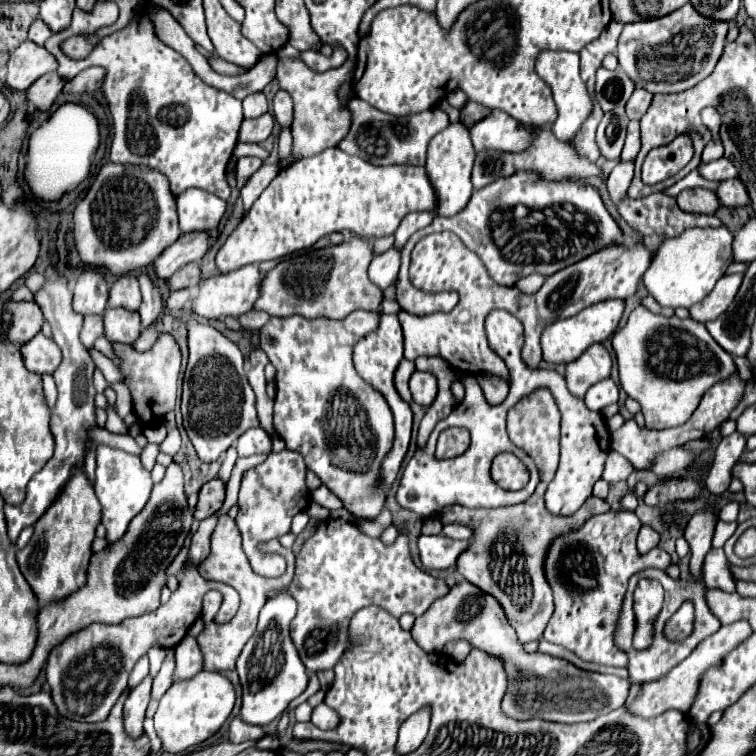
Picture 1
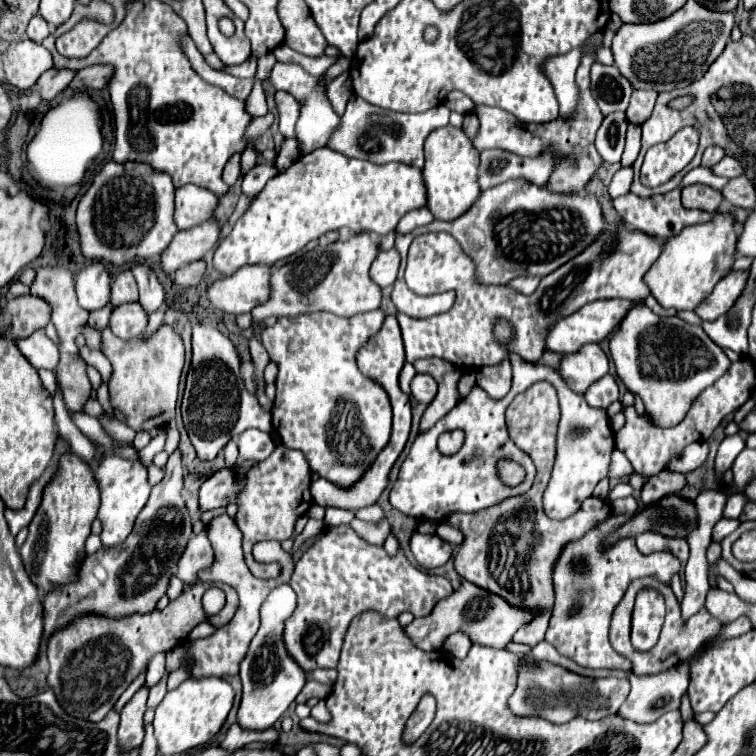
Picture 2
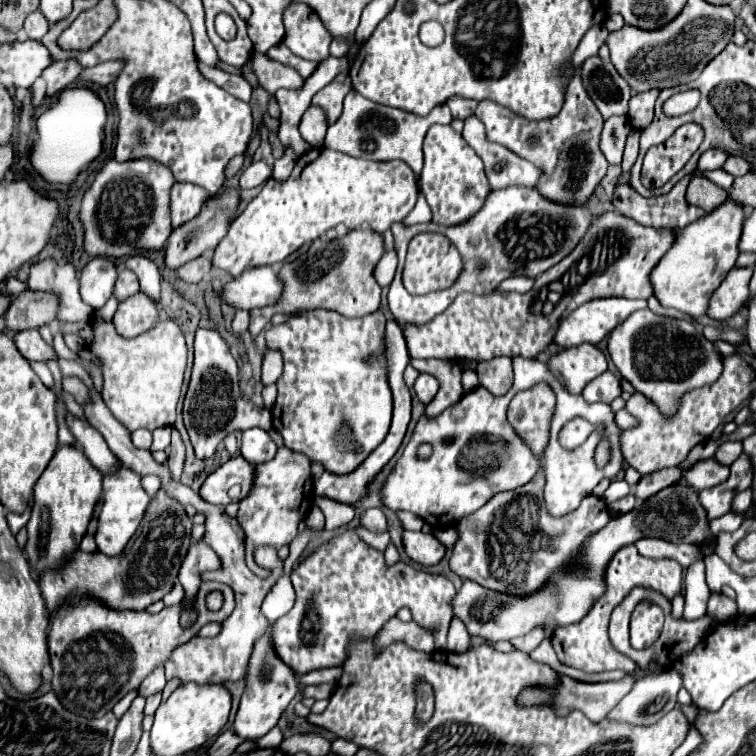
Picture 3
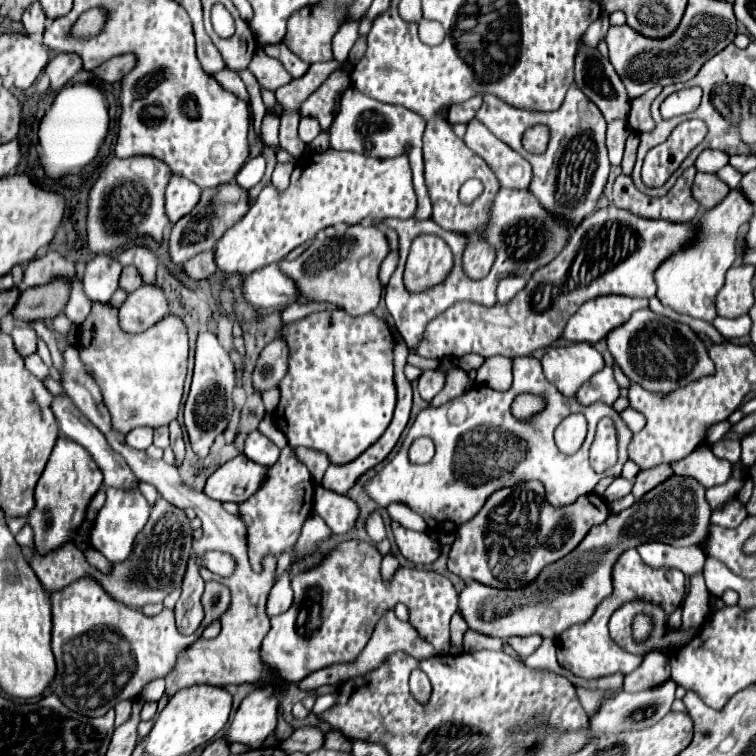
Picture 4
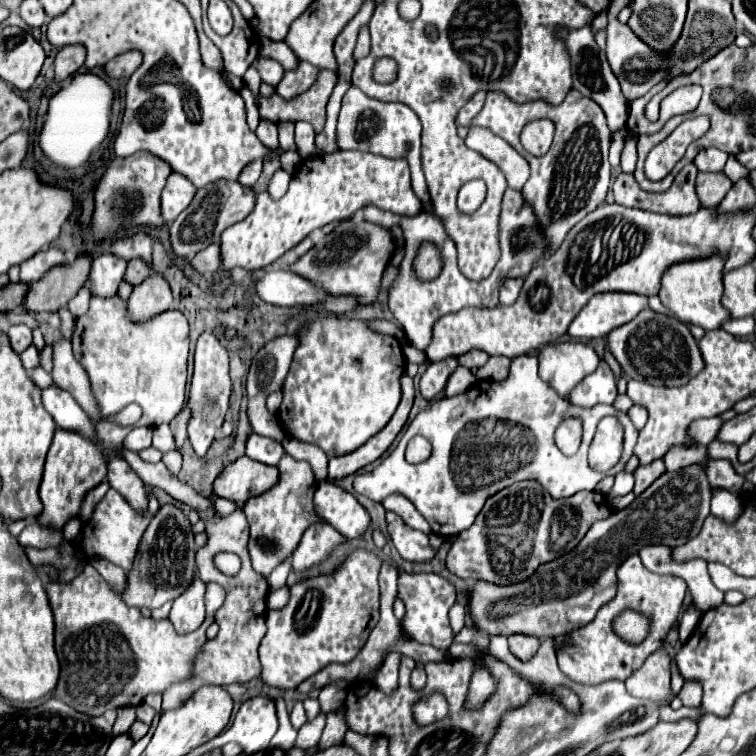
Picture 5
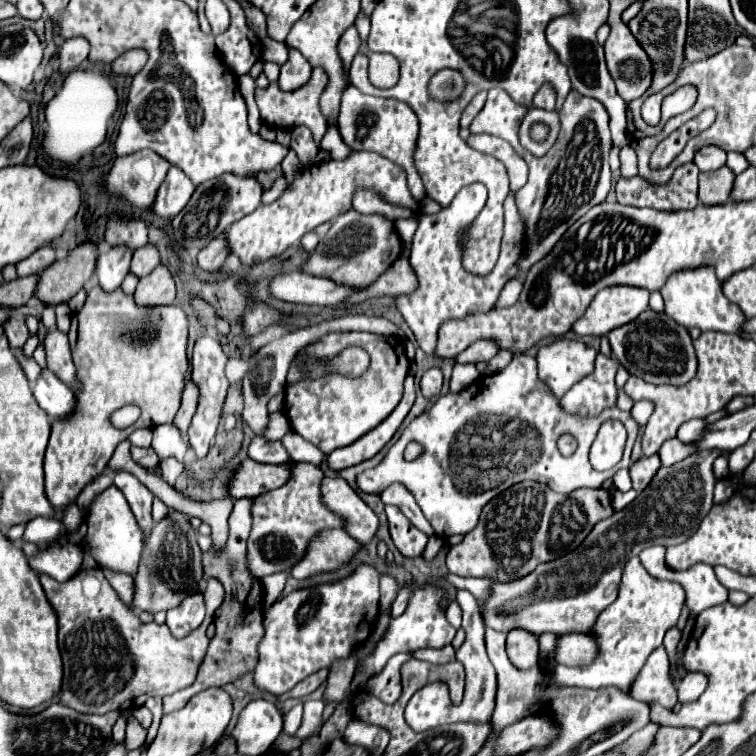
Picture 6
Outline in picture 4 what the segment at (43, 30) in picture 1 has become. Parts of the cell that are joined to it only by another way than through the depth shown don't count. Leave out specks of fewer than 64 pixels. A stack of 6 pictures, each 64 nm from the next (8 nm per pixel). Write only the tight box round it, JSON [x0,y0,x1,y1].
[22,2,48,34]

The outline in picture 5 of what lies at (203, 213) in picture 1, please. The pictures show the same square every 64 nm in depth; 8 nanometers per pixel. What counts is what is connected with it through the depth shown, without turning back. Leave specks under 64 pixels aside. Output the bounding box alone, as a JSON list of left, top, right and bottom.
[160,172,196,224]

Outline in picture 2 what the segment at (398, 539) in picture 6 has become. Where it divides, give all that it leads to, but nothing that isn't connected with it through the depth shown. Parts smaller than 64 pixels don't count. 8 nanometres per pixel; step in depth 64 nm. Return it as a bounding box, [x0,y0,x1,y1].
[410,532,452,568]

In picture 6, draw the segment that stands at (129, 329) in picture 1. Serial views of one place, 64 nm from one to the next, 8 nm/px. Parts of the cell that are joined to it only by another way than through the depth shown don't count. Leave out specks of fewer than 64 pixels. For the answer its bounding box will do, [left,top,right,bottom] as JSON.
[134,264,176,306]

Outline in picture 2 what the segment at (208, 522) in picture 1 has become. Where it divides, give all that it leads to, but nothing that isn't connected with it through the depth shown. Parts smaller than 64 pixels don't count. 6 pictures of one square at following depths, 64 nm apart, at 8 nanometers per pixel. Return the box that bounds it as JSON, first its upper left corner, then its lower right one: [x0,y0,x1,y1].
[176,529,212,586]

